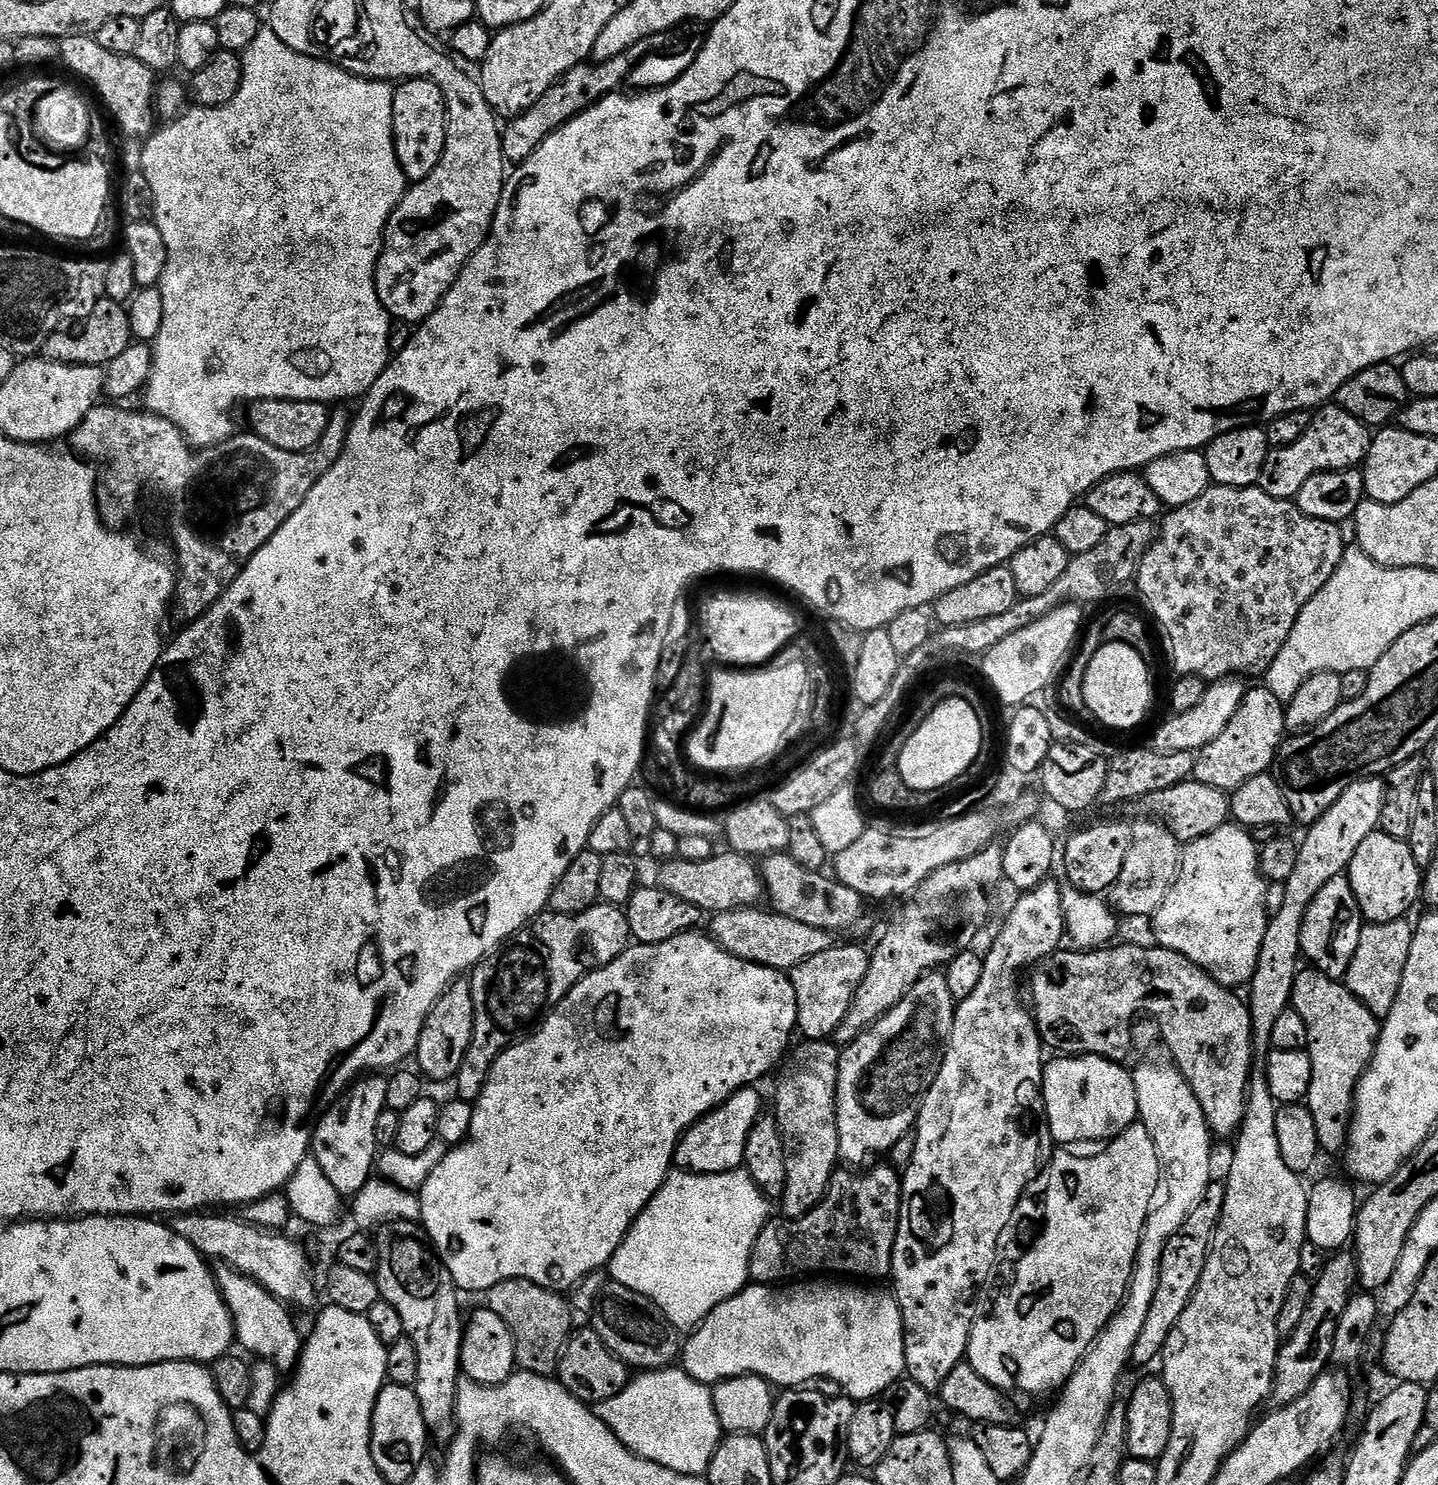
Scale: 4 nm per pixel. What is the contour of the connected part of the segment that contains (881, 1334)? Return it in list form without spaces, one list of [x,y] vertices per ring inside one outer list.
[[[796,1282],[791,1285],[792,1292],[779,1292],[781,1289],[766,1284],[749,1283],[738,1294],[734,1294],[726,1302],[719,1304],[700,1327],[691,1333],[692,1336],[682,1344],[682,1367],[698,1382],[709,1386],[722,1383],[723,1380],[738,1378],[739,1376],[761,1376],[769,1384],[780,1390],[796,1390],[801,1386],[808,1386],[811,1380],[833,1380],[837,1389],[843,1390],[853,1401],[863,1402],[883,1397],[889,1386],[905,1375],[904,1366],[904,1319],[900,1313],[900,1303],[891,1291],[875,1292],[872,1286],[857,1286],[852,1282],[832,1282],[836,1284],[820,1284],[824,1282]]]

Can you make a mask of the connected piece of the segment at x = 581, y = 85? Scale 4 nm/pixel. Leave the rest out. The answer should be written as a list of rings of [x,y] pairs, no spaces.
[[[668,34],[642,38],[642,42],[630,46],[630,50],[617,54],[615,58],[608,58],[606,62],[585,62],[574,66],[574,70],[566,70],[566,74],[562,74],[562,78],[558,78],[558,82],[554,82],[554,86],[550,86],[550,90],[546,90],[546,94],[542,94],[542,98],[538,98],[534,106],[530,106],[530,110],[507,121],[500,137],[505,161],[512,166],[523,164],[524,160],[530,158],[530,154],[534,154],[534,150],[538,150],[538,146],[542,146],[542,142],[546,142],[546,138],[550,138],[550,134],[557,132],[563,124],[568,124],[587,108],[593,108],[599,100],[617,95],[625,87],[630,70],[634,70],[638,62],[671,49],[672,38]]]

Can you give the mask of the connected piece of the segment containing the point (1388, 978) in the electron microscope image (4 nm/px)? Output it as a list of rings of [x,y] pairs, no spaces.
[[[1407,919],[1394,922],[1382,922],[1381,924],[1365,923],[1362,930],[1362,938],[1358,938],[1358,950],[1354,950],[1354,962],[1350,962],[1350,970],[1343,978],[1343,983],[1374,1014],[1377,1018],[1383,1018],[1390,1014],[1394,1007],[1394,998],[1398,998],[1398,986],[1402,986],[1402,974],[1406,971],[1406,958],[1410,958],[1410,942],[1412,941],[1413,925]]]

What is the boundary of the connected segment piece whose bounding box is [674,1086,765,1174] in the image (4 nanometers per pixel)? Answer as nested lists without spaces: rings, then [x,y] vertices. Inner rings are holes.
[[[752,1086],[738,1090],[726,1103],[686,1129],[676,1147],[675,1167],[694,1174],[722,1174],[741,1167],[746,1154],[746,1138],[750,1138],[750,1130],[754,1130],[757,1120],[765,1111],[756,1091]]]

